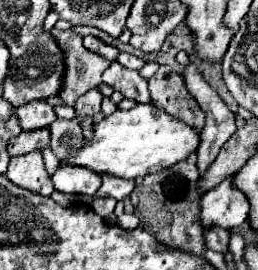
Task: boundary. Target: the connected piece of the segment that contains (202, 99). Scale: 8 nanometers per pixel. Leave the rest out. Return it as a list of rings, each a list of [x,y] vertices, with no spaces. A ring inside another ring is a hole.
[[[188,63],[182,69],[182,77],[190,95],[196,97],[206,115],[206,125],[200,135],[200,147],[198,147],[198,169],[200,173],[204,173],[216,159],[220,147],[236,131],[234,113],[226,107],[220,95],[206,83],[206,79],[200,75],[198,65]]]

